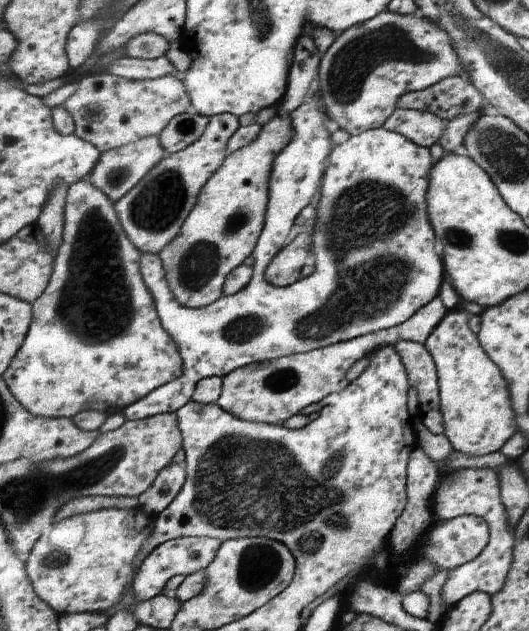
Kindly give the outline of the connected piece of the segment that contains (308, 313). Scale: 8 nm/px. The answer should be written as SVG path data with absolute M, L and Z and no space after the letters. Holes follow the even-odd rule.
M308 92L306 98L304 97L303 103L296 107L292 111L292 126L293 126L293 138L292 143L286 146L284 150L277 157L277 163L270 169L268 179L268 202L265 212L264 228L258 237L256 246L252 251L252 258L254 258L253 275L250 282L237 293L233 295L222 295L218 300L215 300L212 304L205 307L194 308L189 306L182 306L175 295L173 294L169 282L165 277L163 261L159 255L153 255L152 253L144 253L144 282L148 282L148 290L154 299L154 306L158 313L158 318L164 327L164 330L171 335L172 341L178 346L178 352L183 360L183 373L166 382L162 386L158 386L144 396L142 400L138 400L134 405L128 406L123 411L126 421L142 420L160 413L175 413L179 408L182 408L187 402L190 402L193 398L193 392L195 385L200 380L210 377L218 377L223 379L229 372L241 366L248 366L252 363L264 363L273 361L274 359L285 357L291 354L305 353L316 349L322 349L328 345L334 343L341 343L360 335L367 335L368 333L375 333L390 327L402 324L405 320L408 320L415 312L418 312L423 306L426 306L433 298L438 296L440 285L444 280L445 272L443 270L442 254L439 252L439 245L437 244L437 238L428 222L428 215L426 210L426 191L428 188L428 173L433 165L430 161L430 149L418 146L411 140L408 140L402 134L386 130L383 126L375 129L370 129L360 133L359 135L350 135L348 140L344 143L335 145L330 139L326 129L326 122L328 120L326 112L324 112L324 106L318 94L312 94ZM322 184L320 188L320 200L317 204L317 218L315 220L315 232L312 236L311 250L315 254L316 263L314 272L303 279L298 279L287 287L277 287L265 281L265 270L270 264L270 261L286 246L286 236L294 224L294 219L299 215L302 208L306 208L310 202L312 202L312 196L316 194L318 186Z

